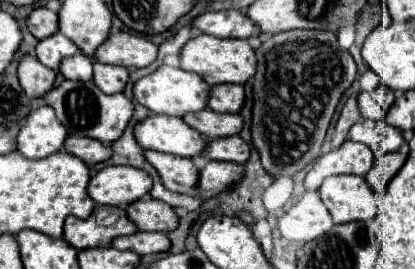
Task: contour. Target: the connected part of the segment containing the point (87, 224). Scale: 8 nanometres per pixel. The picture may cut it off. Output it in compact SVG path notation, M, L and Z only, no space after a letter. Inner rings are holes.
M117 209L117 213L119 213L119 219L113 225L99 225L95 213L91 213L91 217L87 219L67 217L63 237L69 245L73 245L79 251L89 247L107 247L115 237L131 235L137 231L137 227L125 215L123 209Z

